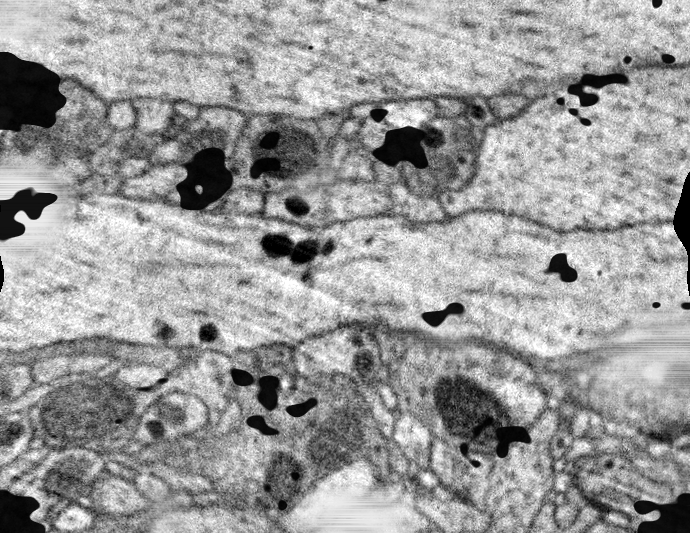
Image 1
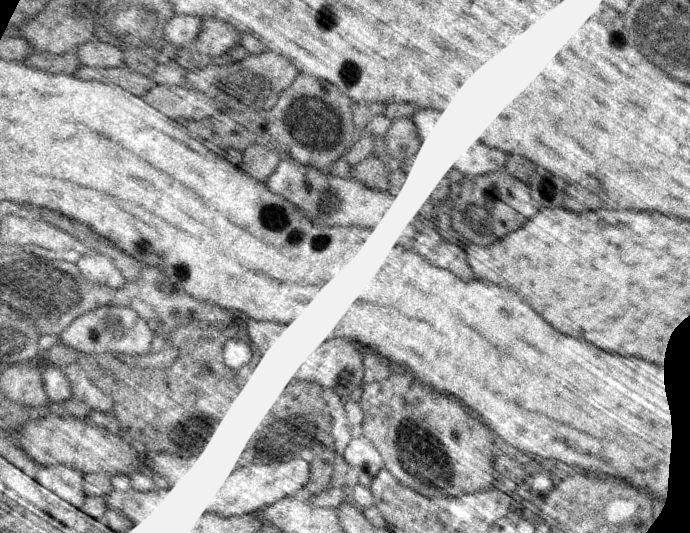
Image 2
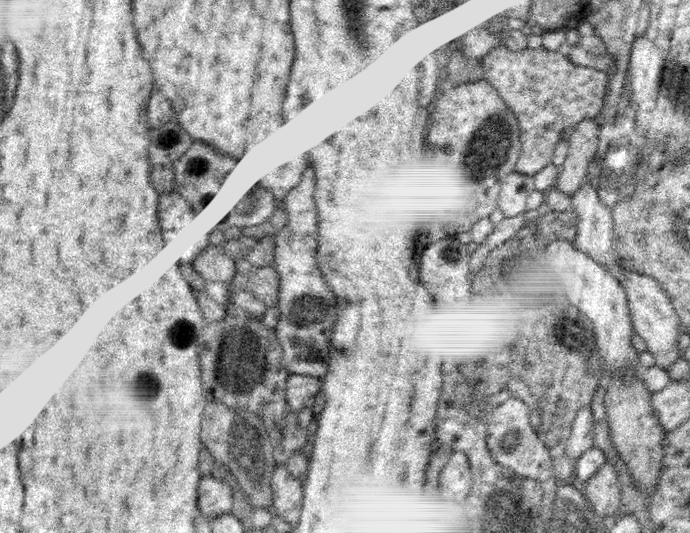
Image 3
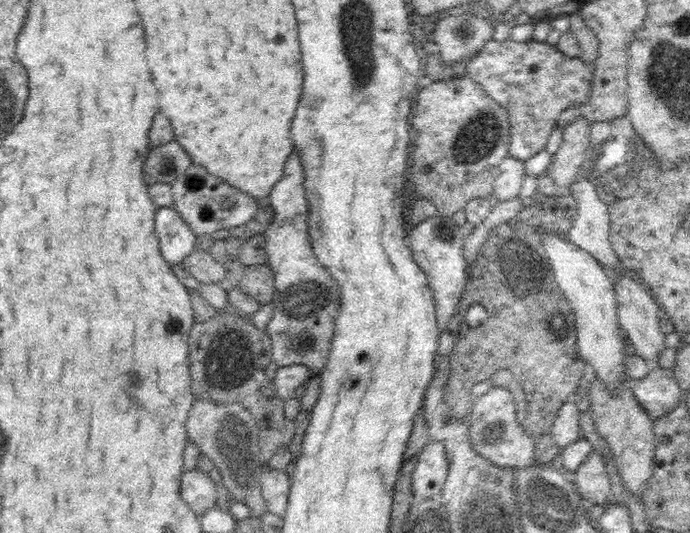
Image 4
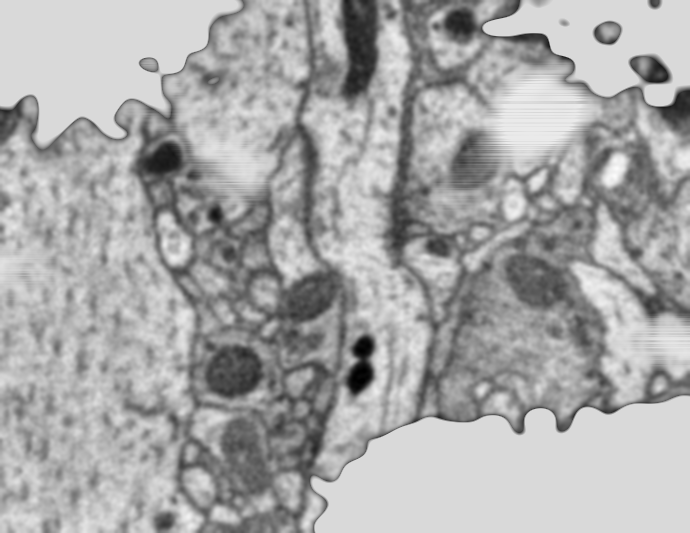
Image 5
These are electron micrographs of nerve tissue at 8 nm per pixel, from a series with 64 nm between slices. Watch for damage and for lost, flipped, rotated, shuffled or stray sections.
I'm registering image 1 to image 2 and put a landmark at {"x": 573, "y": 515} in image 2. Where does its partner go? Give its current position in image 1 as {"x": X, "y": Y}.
{"x": 620, "y": 394}

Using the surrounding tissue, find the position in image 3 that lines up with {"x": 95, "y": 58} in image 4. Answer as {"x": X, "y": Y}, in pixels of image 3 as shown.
{"x": 83, "y": 39}

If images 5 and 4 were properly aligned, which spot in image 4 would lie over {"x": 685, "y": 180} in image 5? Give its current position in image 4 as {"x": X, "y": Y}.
{"x": 679, "y": 172}

